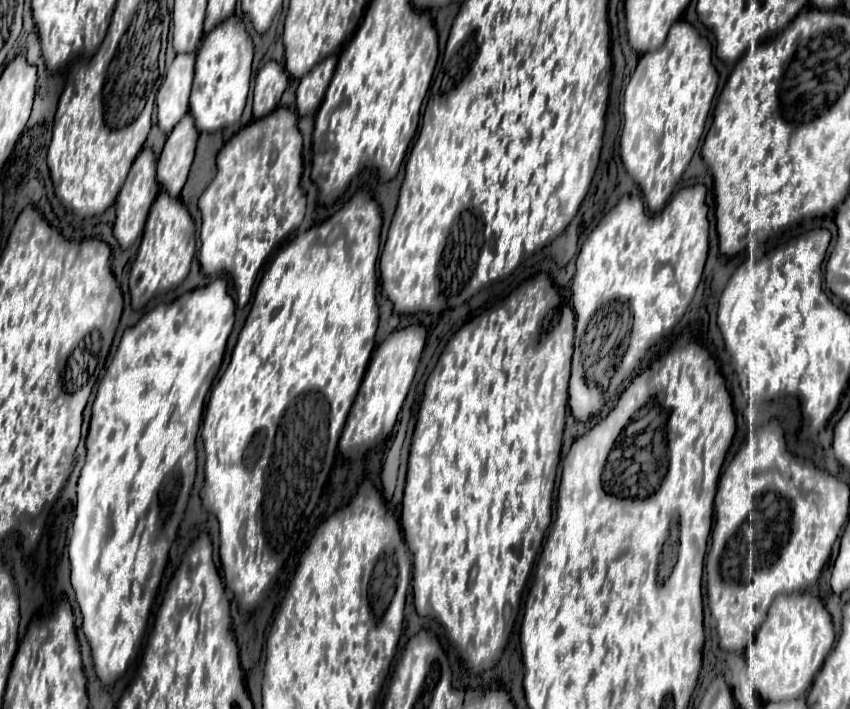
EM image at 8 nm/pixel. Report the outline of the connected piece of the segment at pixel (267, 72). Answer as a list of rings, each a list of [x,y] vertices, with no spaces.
[[[269,61],[255,77],[255,91],[253,91],[253,115],[261,119],[277,109],[283,91],[289,85],[289,75],[285,67],[277,61]]]

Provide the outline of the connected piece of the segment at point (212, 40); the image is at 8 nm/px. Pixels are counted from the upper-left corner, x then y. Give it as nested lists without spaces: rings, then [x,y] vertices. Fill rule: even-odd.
[[[229,17],[205,37],[205,41],[197,51],[195,81],[189,109],[199,131],[213,133],[241,119],[249,95],[251,61],[253,61],[253,43],[245,31],[243,21],[239,21],[237,17]]]

